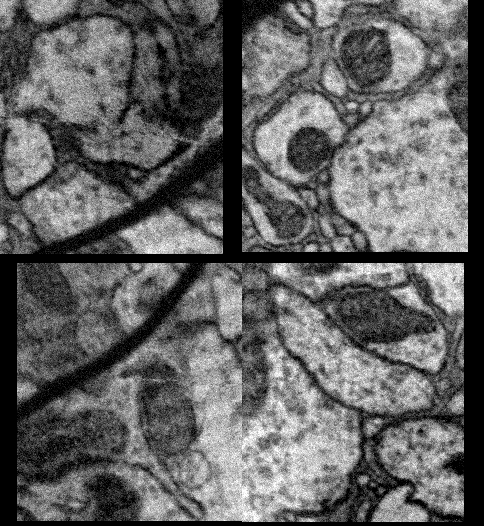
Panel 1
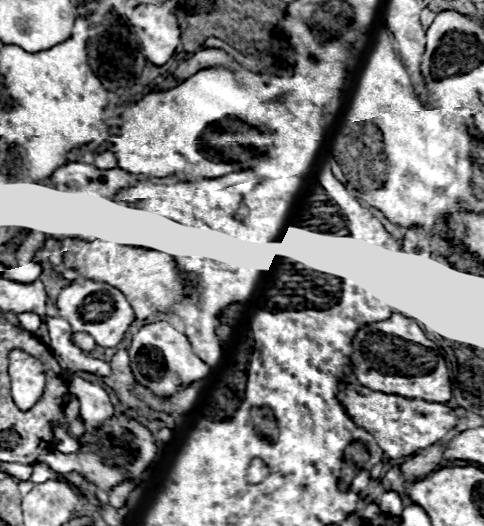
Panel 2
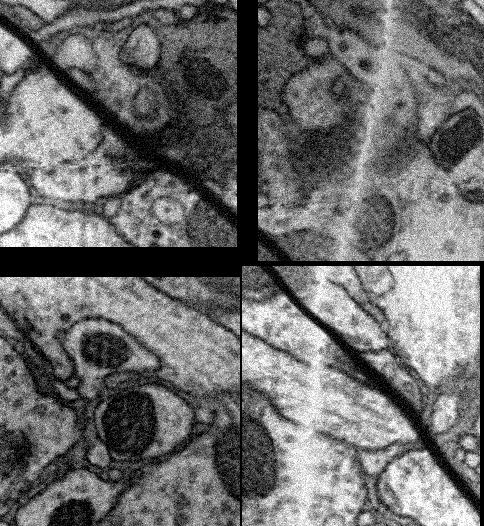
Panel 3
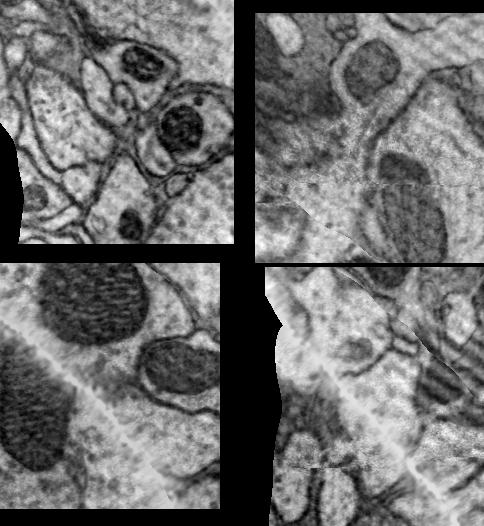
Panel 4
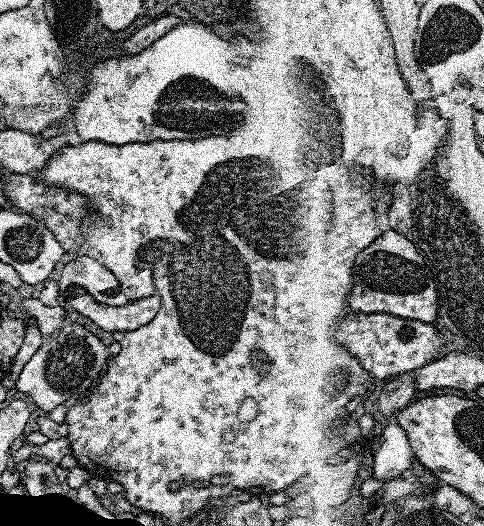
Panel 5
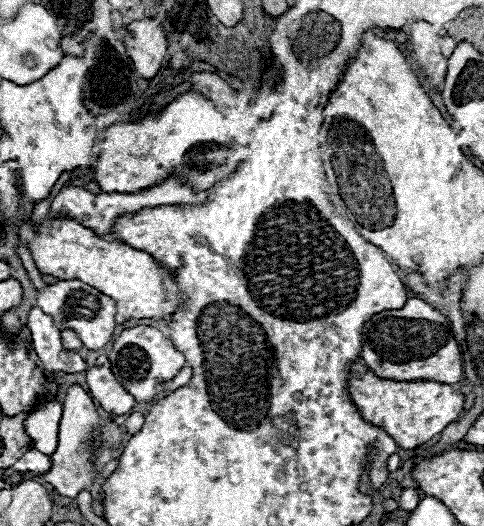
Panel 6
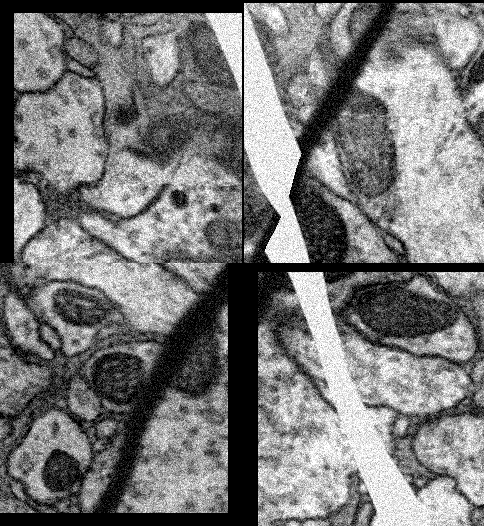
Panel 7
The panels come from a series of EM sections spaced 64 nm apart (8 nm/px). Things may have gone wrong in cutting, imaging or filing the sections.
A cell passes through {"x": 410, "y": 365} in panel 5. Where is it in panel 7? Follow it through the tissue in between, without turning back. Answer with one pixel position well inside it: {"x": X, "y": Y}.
{"x": 416, "y": 385}

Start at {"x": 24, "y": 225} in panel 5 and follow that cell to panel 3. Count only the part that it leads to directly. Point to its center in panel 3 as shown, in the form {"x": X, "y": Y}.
{"x": 99, "y": 349}

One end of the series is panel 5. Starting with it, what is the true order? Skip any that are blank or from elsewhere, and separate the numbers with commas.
5, 2, 6, 4, 7, 1, 3

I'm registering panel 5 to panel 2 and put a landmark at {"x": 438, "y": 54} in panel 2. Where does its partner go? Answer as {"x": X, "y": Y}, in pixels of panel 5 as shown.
{"x": 428, "y": 34}

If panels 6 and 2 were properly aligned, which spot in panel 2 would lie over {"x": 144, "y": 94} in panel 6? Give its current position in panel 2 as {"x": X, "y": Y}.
{"x": 154, "y": 75}

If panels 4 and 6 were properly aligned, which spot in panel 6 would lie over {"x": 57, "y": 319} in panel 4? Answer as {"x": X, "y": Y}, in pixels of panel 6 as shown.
{"x": 271, "y": 297}

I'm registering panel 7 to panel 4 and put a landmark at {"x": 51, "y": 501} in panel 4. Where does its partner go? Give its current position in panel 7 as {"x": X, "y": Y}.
{"x": 205, "y": 423}

